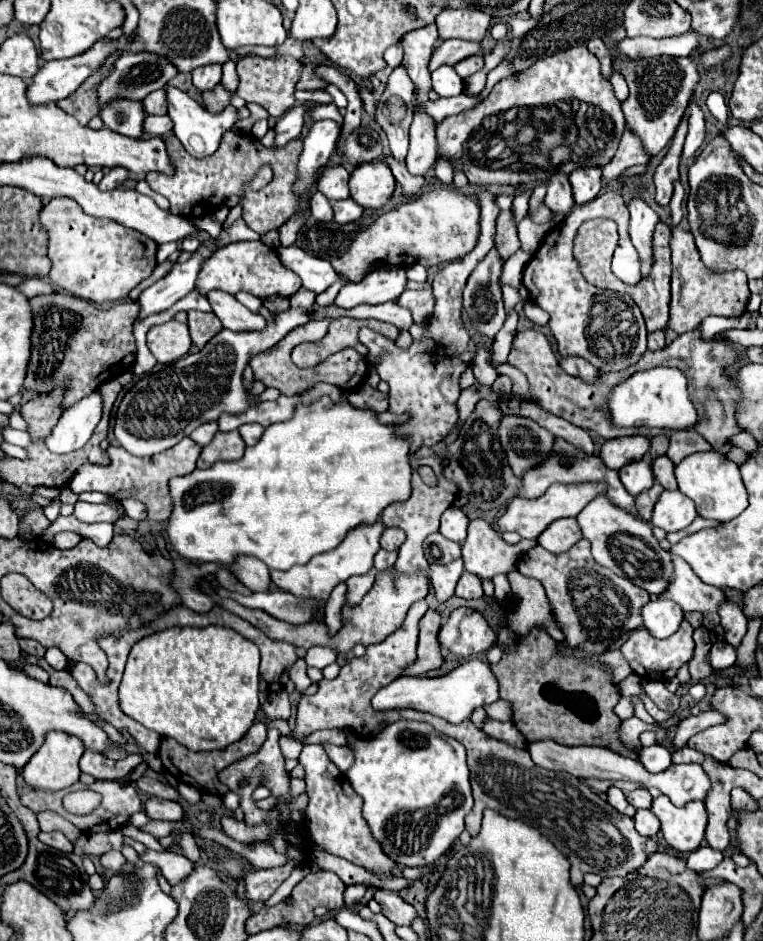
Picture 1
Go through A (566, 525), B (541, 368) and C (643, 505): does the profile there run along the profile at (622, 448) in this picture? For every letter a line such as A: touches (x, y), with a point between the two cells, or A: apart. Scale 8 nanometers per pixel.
A: apart
B: touches (629, 435)
C: apart

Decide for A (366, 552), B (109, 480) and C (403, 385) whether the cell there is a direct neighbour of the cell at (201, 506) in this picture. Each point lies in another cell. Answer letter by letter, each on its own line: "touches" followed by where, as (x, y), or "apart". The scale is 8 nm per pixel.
A: touches (324, 551)
B: touches (170, 493)
C: touches (405, 435)

